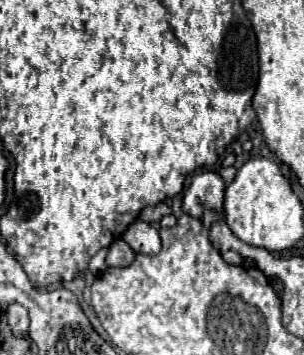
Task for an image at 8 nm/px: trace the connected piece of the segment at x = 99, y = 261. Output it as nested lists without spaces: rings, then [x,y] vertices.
[[[101,249],[101,251],[99,251],[99,253],[89,261],[89,271],[91,271],[95,277],[107,269],[107,263],[105,263],[107,251],[109,251],[109,249]]]

